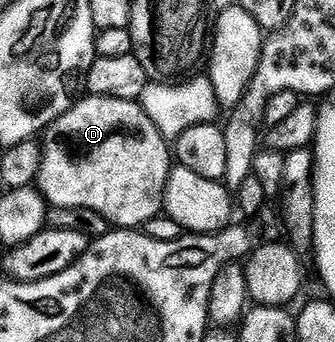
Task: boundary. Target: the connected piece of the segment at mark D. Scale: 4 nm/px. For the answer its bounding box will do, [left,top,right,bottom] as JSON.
[38,95,174,229]

